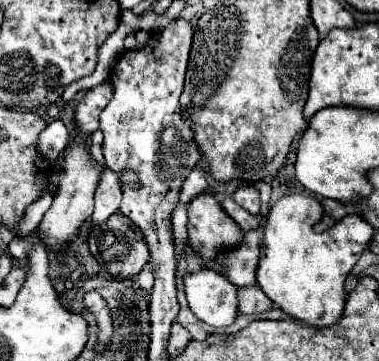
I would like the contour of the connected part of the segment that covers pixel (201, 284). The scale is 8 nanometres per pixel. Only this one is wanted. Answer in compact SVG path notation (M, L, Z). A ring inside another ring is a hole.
M204 268L184 276L184 290L190 310L202 322L222 328L230 326L236 318L236 286L230 284L220 272Z

